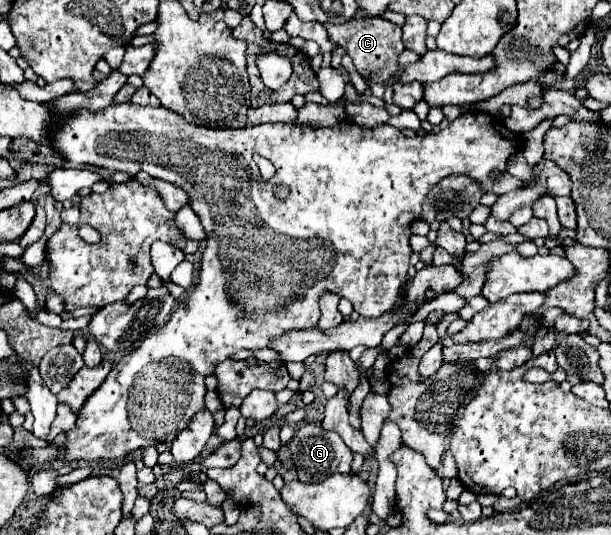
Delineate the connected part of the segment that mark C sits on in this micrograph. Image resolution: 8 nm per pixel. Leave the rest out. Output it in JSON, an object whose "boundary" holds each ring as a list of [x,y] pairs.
{"boundary":[[[355,17],[343,25],[325,25],[325,27],[331,35],[331,41],[335,41],[347,51],[347,55],[353,59],[355,69],[367,83],[387,83],[399,75],[401,67],[397,59],[399,53],[405,49],[405,45],[401,41],[401,27],[397,27],[395,23],[383,17],[371,17],[371,19]]]}

